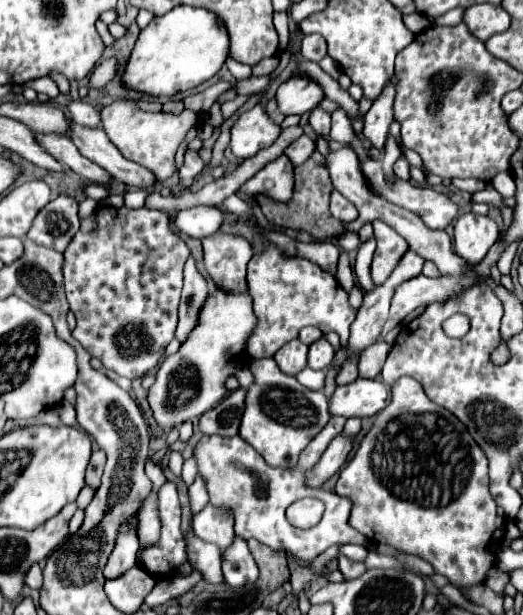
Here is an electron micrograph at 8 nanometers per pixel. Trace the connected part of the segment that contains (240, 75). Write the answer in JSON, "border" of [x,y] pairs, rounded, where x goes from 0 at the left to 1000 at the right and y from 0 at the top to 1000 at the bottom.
{"border":[[[436,96],[432,106],[436,106],[436,112],[440,112],[440,119],[447,122],[451,132],[463,132],[463,128],[478,125],[478,109],[474,109],[474,106],[459,106],[459,102],[447,99],[447,96]]]}

